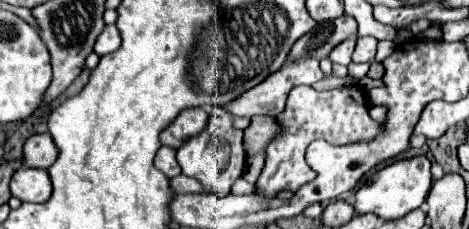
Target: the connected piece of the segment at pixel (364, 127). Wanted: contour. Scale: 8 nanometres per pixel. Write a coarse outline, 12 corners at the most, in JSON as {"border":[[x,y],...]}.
{"border":[[294,87],[254,191],[298,191],[312,141],[374,139],[362,87]]}

